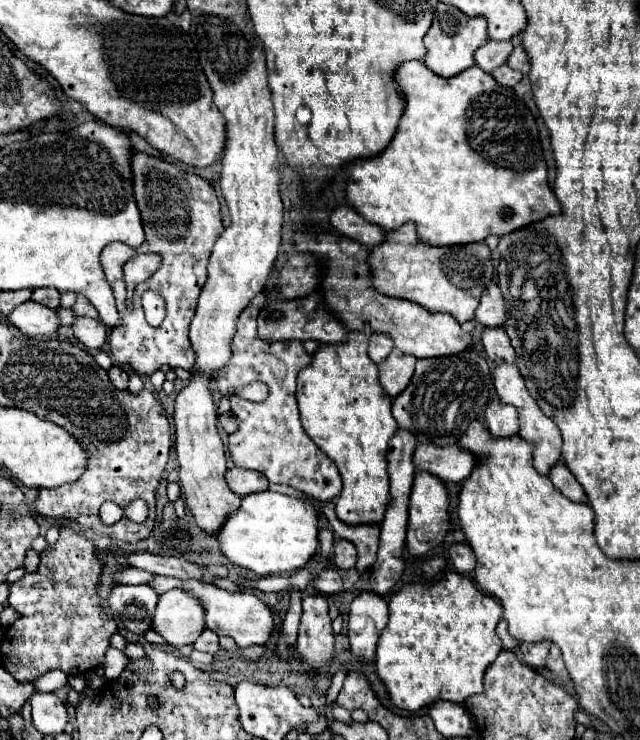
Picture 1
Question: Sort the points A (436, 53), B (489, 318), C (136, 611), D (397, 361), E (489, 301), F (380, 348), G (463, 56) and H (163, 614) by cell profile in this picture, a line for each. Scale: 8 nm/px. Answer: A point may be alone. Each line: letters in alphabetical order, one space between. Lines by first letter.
A G
B E
C
D
F
H

